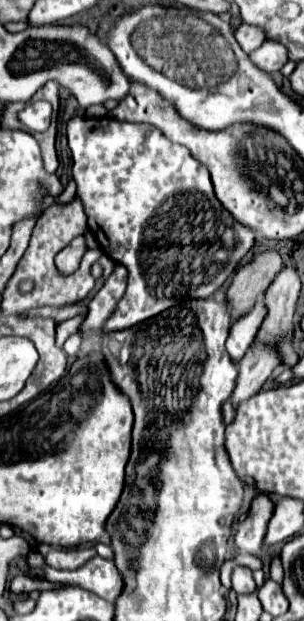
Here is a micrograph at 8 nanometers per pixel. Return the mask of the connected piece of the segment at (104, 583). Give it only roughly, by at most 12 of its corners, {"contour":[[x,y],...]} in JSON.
{"contour":[[94,557],[76,571],[44,565],[48,581],[84,587],[114,603],[122,575],[108,559]]}

